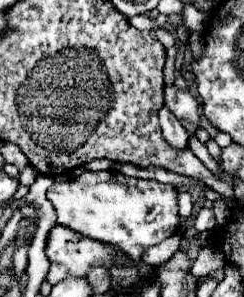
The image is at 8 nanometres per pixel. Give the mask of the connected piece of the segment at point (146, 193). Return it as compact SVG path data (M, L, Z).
M85 171L67 183L53 183L47 199L57 211L57 223L71 231L107 243L139 261L143 251L177 231L177 189L159 181L125 177L117 171Z

